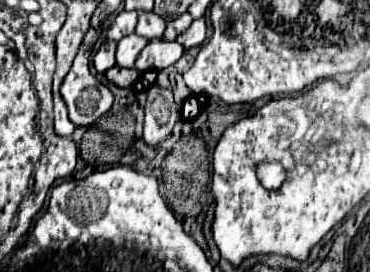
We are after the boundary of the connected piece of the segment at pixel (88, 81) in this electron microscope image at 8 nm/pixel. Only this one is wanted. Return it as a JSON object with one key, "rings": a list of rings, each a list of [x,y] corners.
{"rings":[[[81,45],[69,73],[61,83],[61,97],[69,109],[69,119],[77,127],[93,125],[113,105],[113,93],[89,71],[91,47]]]}

